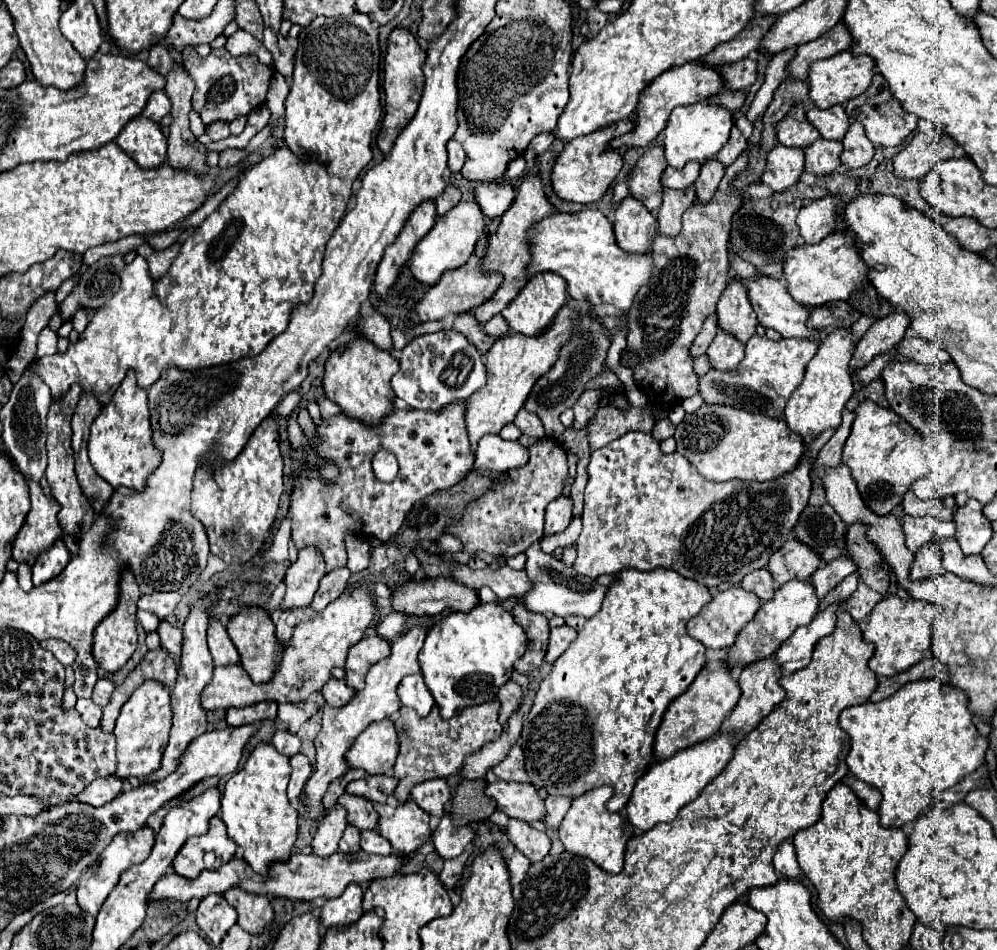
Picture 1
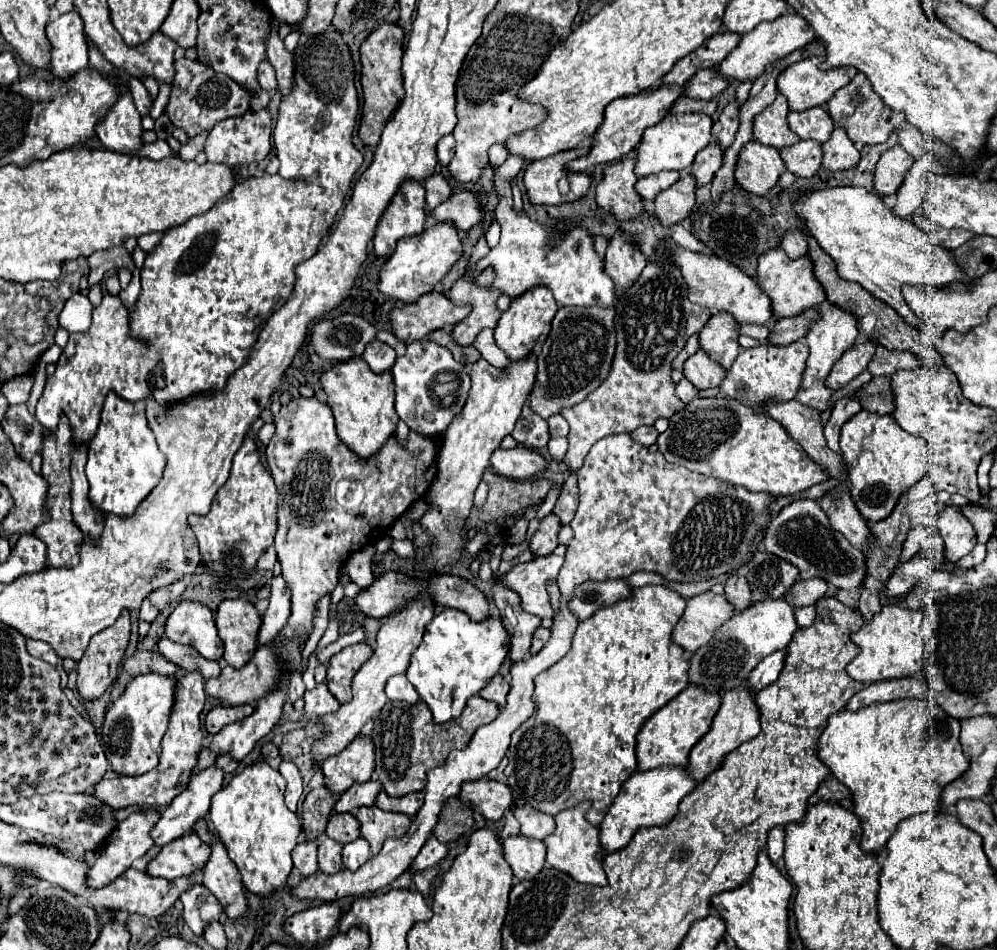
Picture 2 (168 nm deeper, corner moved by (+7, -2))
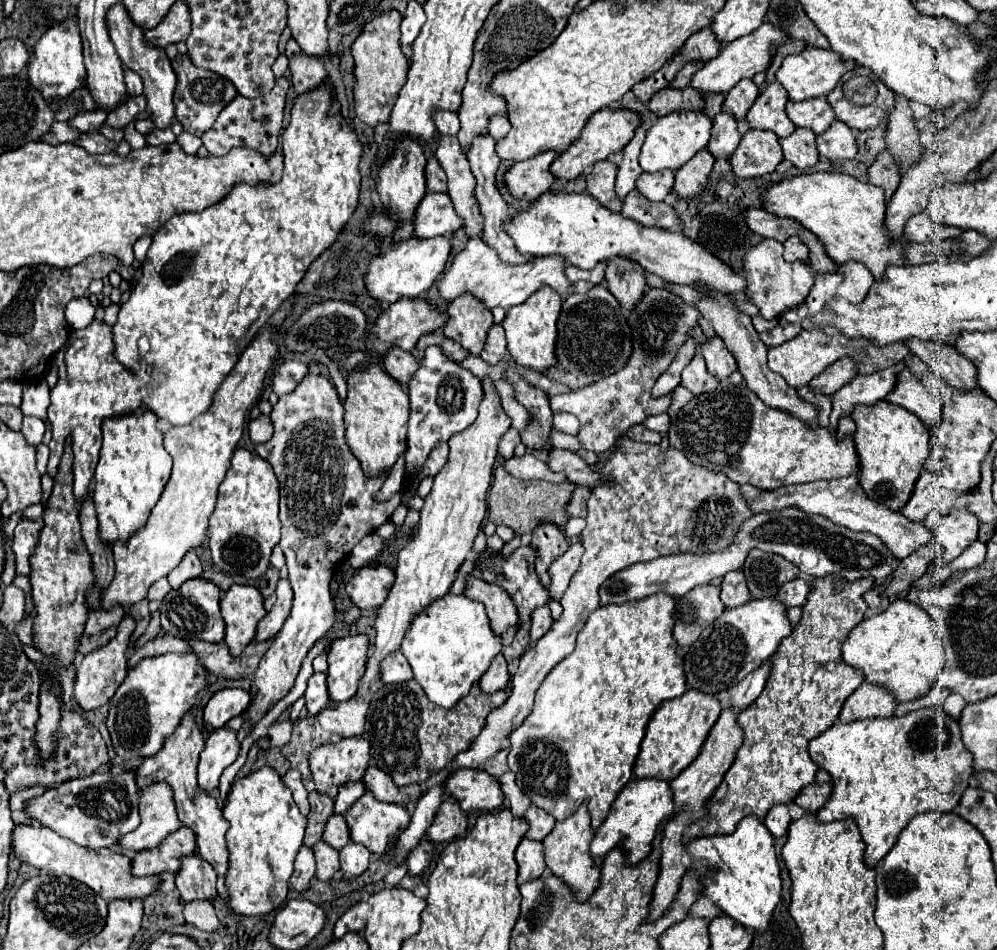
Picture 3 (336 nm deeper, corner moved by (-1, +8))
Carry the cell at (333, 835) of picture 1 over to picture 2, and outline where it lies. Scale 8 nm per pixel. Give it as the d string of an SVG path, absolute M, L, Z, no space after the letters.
M317 842L297 844L293 850L293 868L301 878L307 878L317 872Z

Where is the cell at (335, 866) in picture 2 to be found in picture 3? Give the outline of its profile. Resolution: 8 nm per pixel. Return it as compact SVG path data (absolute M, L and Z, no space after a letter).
M325 840L317 842L315 846L315 858L317 858L317 874L319 880L331 880L335 870L339 870L339 850L331 848Z

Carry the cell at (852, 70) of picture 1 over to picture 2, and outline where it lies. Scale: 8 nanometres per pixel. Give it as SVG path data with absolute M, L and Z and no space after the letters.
M811 56L787 66L783 74L779 74L777 86L779 92L787 98L789 108L801 112L827 104L827 100L855 74L857 70L851 66L821 70L819 58Z

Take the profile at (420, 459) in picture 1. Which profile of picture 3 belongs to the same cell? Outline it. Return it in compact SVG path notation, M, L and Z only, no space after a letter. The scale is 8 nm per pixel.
M307 374L301 384L279 398L279 402L273 406L271 412L271 420L275 426L273 438L265 444L259 444L255 450L261 458L265 458L269 464L273 460L273 470L279 478L279 486L281 486L281 550L285 554L287 560L287 568L289 568L289 582L293 586L295 592L295 600L293 600L293 608L291 614L287 616L283 628L279 630L279 634L273 640L273 646L267 650L267 654L261 658L259 668L255 672L255 686L257 686L257 694L253 696L251 706L243 712L243 724L249 726L249 730L255 728L255 724L283 698L291 692L291 688L295 686L295 678L299 674L301 662L307 656L307 652L311 650L311 646L323 638L331 626L335 624L335 602L331 598L329 592L329 584L333 580L333 576L337 574L337 568L347 560L347 556L351 554L353 546L361 542L361 538L365 538L367 534L375 532L381 524L385 524L393 510L401 504L401 494L403 490L399 490L393 498L385 500L385 502L377 502L375 494L379 492L379 488L383 486L383 482L387 480L387 472L373 476L373 478L365 478L361 464L357 462L357 458L353 456L353 452L349 450L347 442L345 442L345 428L343 428L343 402L335 390L335 386L321 374Z

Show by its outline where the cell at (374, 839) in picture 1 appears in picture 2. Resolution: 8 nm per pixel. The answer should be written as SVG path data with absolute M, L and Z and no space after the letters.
M359 838L359 840L343 846L341 862L343 862L343 868L345 868L345 870L355 872L359 866L363 866L363 864L367 862L369 856L371 856L371 854L369 854L369 844L367 844L363 838Z

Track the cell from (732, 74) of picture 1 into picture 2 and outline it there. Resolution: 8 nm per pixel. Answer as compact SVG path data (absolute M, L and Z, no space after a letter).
M697 70L693 78L685 84L683 94L697 100L713 100L727 88L729 82L725 82L717 72L713 70Z

